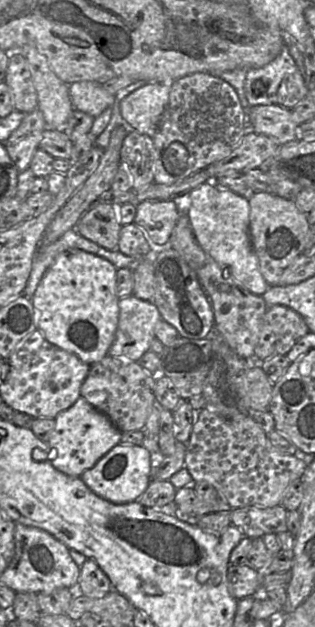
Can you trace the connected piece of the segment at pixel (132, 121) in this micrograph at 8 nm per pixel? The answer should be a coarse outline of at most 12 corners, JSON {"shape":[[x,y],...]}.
{"shape":[[147,83],[120,102],[126,124],[153,137],[170,84]]}

